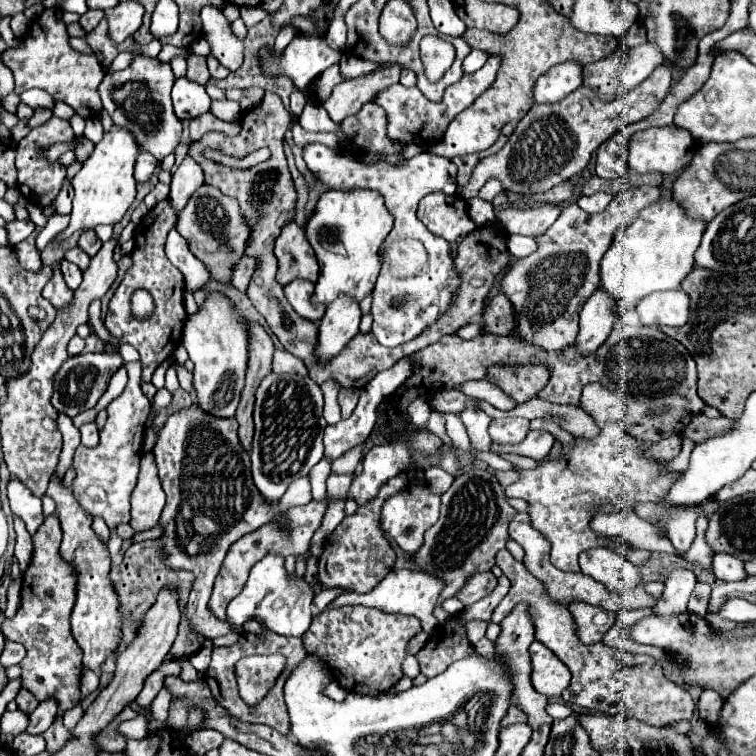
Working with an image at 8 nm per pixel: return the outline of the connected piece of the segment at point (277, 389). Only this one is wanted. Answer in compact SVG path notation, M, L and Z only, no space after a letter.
M271 373L261 381L261 385L255 391L253 421L255 421L255 437L253 437L253 451L251 451L253 483L267 503L279 503L287 487L295 479L307 477L311 467L323 459L323 429L327 427L327 423L323 419L321 387L311 377Z

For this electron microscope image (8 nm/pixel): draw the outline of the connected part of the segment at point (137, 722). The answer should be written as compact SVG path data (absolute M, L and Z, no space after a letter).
M139 713L135 719L131 721L123 721L119 731L127 737L127 739L145 739L147 733L147 717L143 713Z

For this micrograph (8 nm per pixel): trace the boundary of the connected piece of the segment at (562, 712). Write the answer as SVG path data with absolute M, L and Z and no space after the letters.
M549 703L547 705L547 713L551 715L551 717L559 717L559 719L563 719L563 717L569 717L569 715L573 715L573 709L569 707L569 705L565 705L565 703Z

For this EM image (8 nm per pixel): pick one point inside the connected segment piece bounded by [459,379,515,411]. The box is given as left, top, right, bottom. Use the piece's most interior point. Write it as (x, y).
(484, 390)

